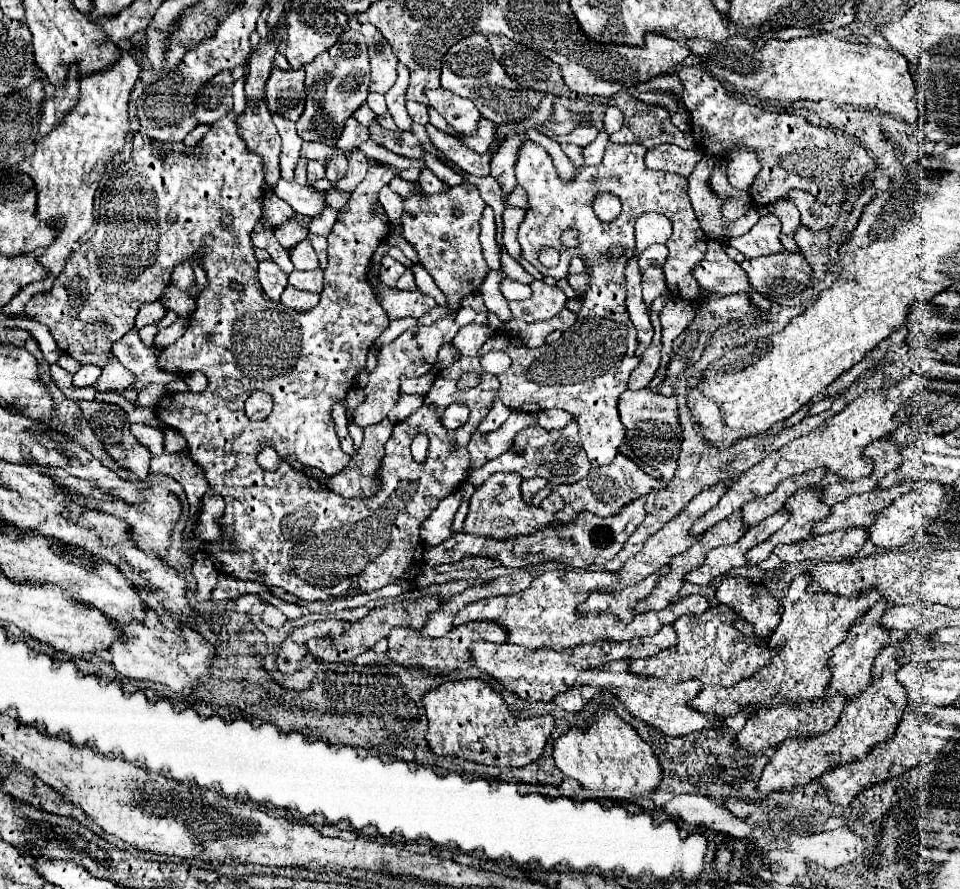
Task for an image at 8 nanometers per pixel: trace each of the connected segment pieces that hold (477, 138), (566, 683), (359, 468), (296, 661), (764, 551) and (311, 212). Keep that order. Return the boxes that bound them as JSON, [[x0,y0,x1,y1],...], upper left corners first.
[[463,118,497,154],[471,624,677,700],[325,420,393,498],[277,636,305,672],[747,488,831,564],[273,178,325,216]]

